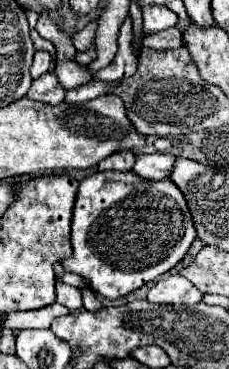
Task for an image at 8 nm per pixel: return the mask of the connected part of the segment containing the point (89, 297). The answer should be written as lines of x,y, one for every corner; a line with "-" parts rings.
81,289
81,293
83,293
85,309
89,309
89,311
99,311
99,309
103,309
103,303
97,299
97,295
93,293
93,289

